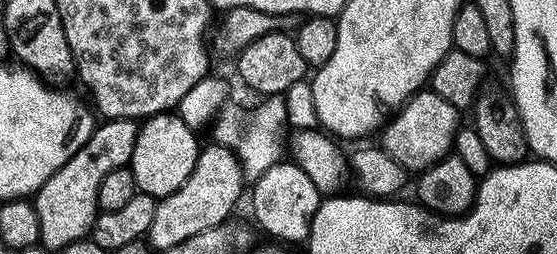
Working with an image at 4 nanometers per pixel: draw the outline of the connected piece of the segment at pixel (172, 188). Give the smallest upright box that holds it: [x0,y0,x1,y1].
[128,112,200,199]

